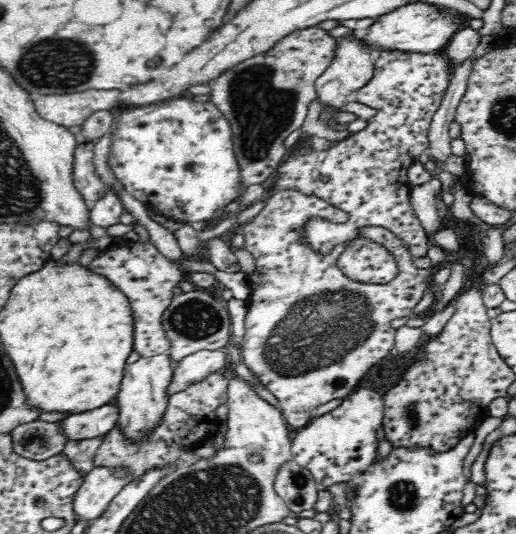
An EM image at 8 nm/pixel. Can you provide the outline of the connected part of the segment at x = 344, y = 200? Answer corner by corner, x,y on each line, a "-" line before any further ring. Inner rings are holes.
382,47
374,63
372,78
348,98
349,102
358,102
376,110
371,118
365,120
366,126
321,150
302,144
302,141
281,162
276,170
276,180
265,189
266,199
282,190
297,190
321,198
349,214
348,224
352,226
352,232
342,232
334,240
344,246
337,267
348,280
371,285
388,284
397,275
395,260
381,244
356,240
348,245
346,241
354,237
360,226
388,228
401,240
413,259
427,255
431,241
412,208
407,173
408,168
418,162
420,154
428,151
430,124
442,106
453,69
442,52
408,52

